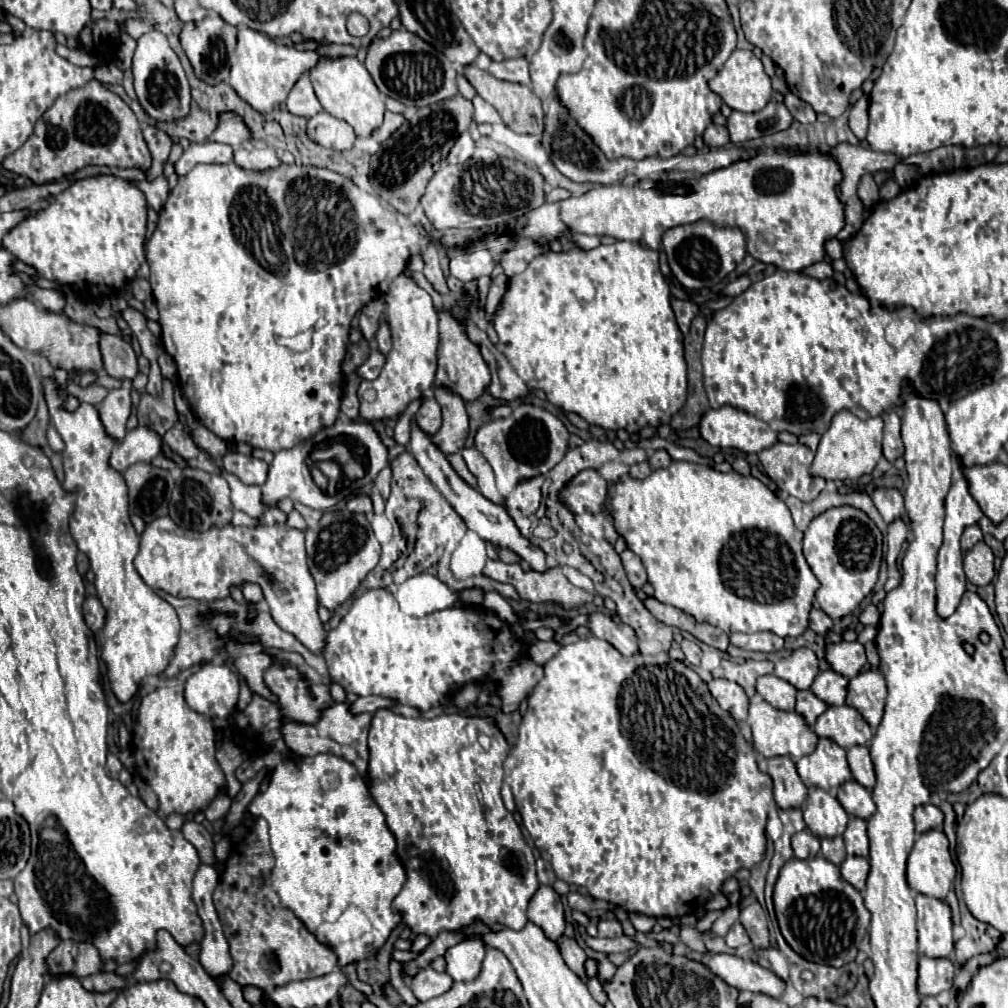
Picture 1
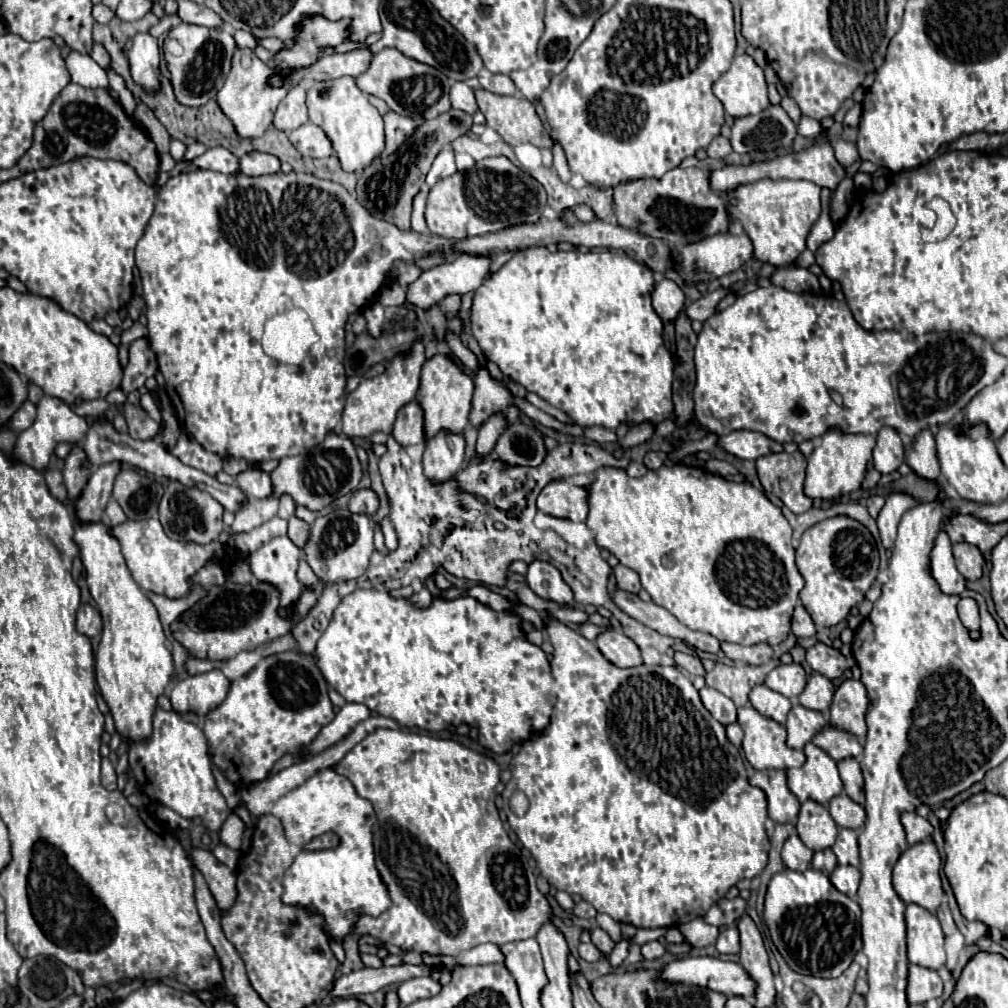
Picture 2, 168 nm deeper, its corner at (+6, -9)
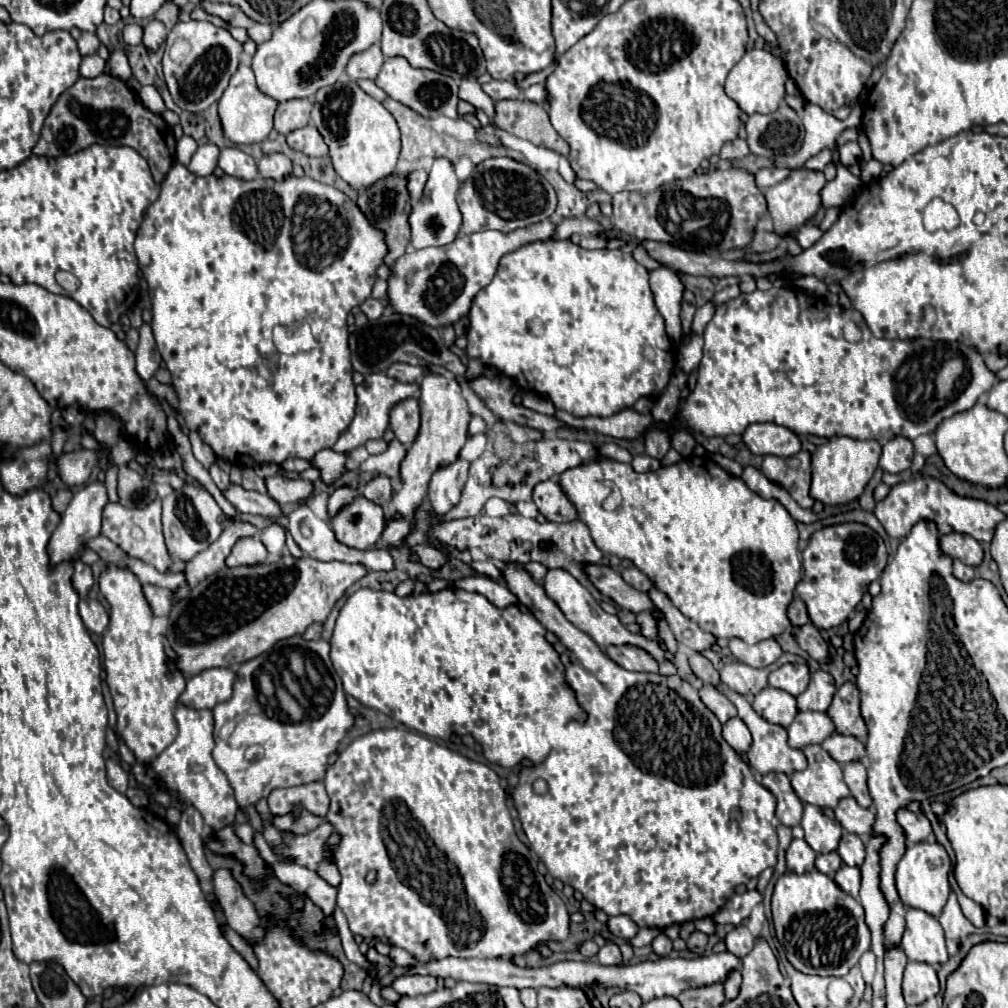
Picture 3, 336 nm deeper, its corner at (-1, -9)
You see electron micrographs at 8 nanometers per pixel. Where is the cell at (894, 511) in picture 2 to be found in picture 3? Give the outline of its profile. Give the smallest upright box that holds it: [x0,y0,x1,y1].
[874,478,1006,542]

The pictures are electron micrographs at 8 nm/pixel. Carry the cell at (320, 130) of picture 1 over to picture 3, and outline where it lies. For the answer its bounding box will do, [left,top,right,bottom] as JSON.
[286,124,328,158]

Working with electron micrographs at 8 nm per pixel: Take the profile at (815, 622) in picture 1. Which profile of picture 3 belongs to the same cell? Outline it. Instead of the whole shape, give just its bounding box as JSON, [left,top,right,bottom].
[788,596,808,626]

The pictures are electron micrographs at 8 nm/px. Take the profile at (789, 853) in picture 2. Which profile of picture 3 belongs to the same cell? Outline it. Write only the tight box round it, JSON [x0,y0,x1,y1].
[786,838,816,874]

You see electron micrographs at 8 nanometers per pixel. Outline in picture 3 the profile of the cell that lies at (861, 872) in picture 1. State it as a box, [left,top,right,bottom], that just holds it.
[834,864,860,900]

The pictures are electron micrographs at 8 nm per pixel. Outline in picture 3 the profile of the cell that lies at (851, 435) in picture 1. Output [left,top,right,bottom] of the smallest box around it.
[810,436,880,504]

